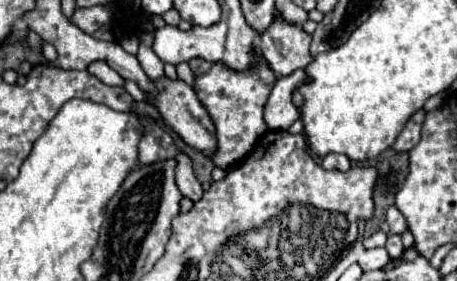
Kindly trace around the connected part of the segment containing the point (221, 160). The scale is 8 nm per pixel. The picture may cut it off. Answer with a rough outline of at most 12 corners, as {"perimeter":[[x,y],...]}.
{"perimeter":[[215,64],[193,88],[217,128],[227,170],[267,132],[275,74]]}

